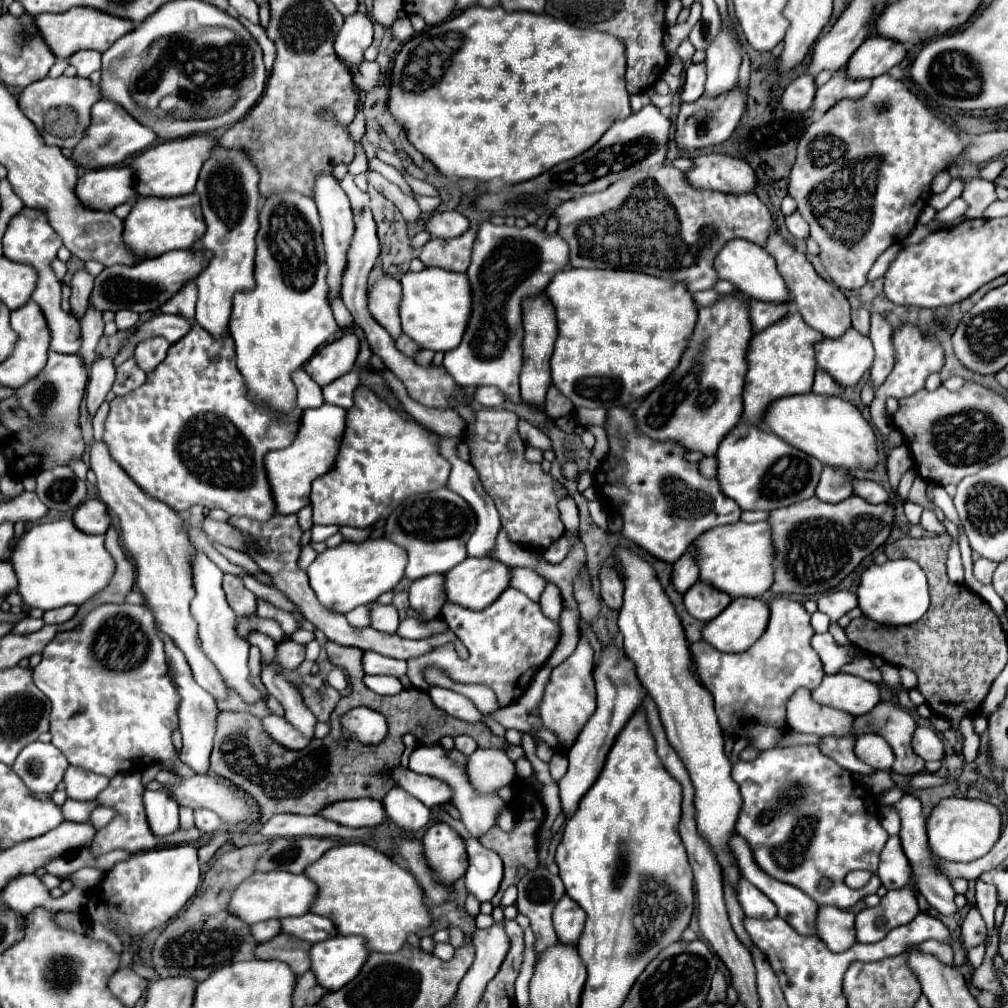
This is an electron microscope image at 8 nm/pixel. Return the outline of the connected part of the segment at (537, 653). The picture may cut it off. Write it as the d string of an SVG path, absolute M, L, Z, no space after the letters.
M507 588L491 606L479 612L447 602L441 610L441 616L455 636L467 646L469 658L459 660L454 645L447 644L436 648L431 654L407 660L407 676L417 690L431 688L431 684L423 678L423 672L431 666L437 666L453 682L489 686L497 694L501 708L505 708L519 700L531 678L545 664L559 642L559 624L551 618L545 618L545 614L539 610L539 604L515 588Z

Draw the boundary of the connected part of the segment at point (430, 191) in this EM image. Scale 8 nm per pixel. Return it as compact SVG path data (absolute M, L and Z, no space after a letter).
M405 173L403 176L405 181L415 194L430 196L430 197L438 196L437 190L429 183L420 180L413 181L413 177L408 173Z

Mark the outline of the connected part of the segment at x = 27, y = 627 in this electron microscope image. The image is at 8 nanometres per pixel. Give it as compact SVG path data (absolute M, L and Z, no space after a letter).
M26 616L13 628L13 633L19 635L29 634L40 630L43 626L44 622L42 618L36 619L30 616Z

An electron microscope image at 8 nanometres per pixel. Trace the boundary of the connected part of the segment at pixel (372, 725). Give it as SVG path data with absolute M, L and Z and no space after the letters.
M351 708L343 718L339 718L341 728L349 740L363 744L379 744L387 738L387 720L383 714L371 708Z

